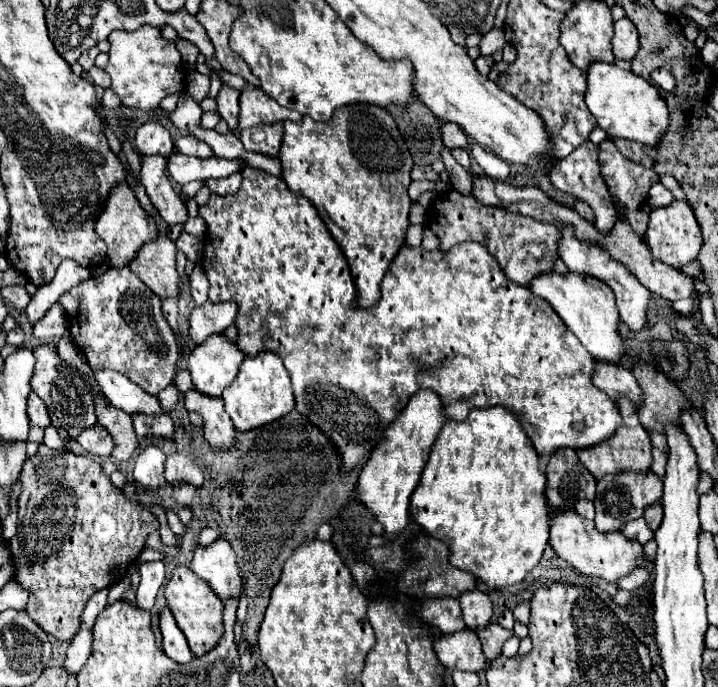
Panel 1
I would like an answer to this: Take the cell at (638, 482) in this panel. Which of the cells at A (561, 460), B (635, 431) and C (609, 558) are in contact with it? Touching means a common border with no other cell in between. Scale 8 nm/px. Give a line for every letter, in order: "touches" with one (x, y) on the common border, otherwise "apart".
A: touches (596, 490)
B: touches (624, 471)
C: touches (604, 530)

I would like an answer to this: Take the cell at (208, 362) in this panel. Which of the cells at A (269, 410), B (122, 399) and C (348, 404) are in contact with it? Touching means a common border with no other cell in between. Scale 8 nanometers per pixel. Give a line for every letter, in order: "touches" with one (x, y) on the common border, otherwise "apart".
A: touches (235, 376)
B: apart
C: touches (240, 350)

